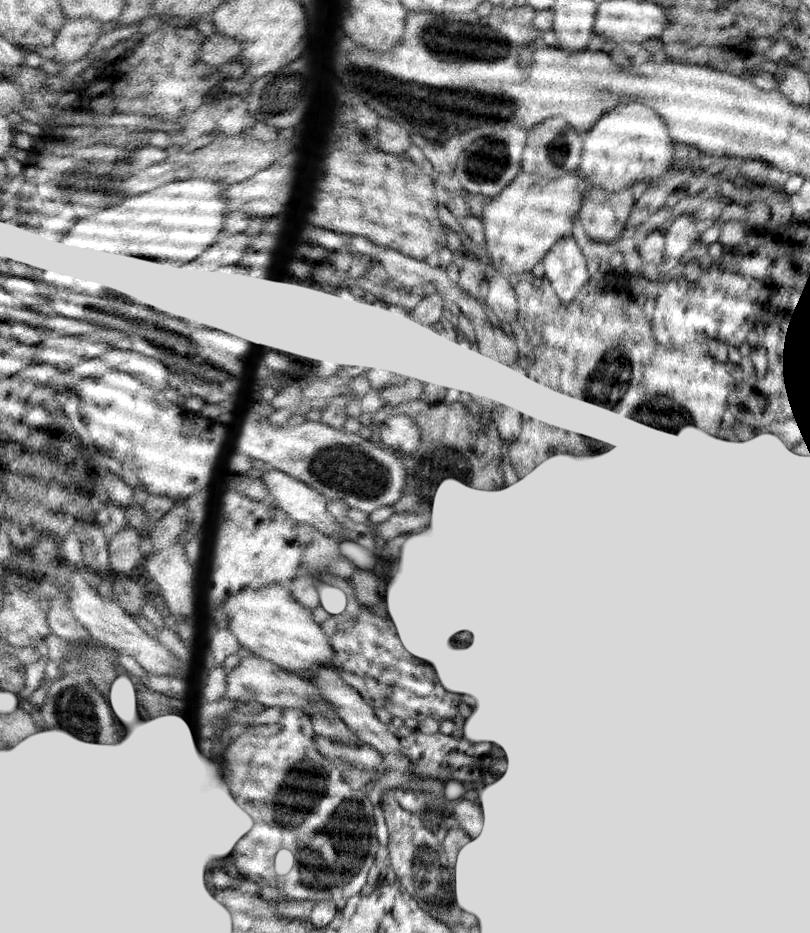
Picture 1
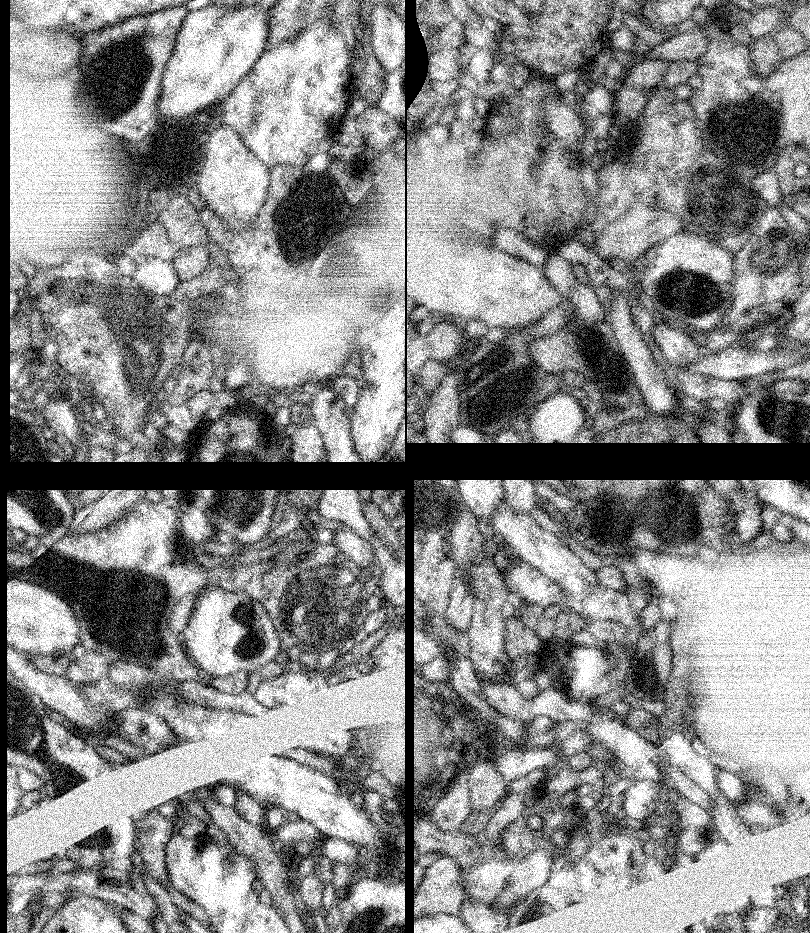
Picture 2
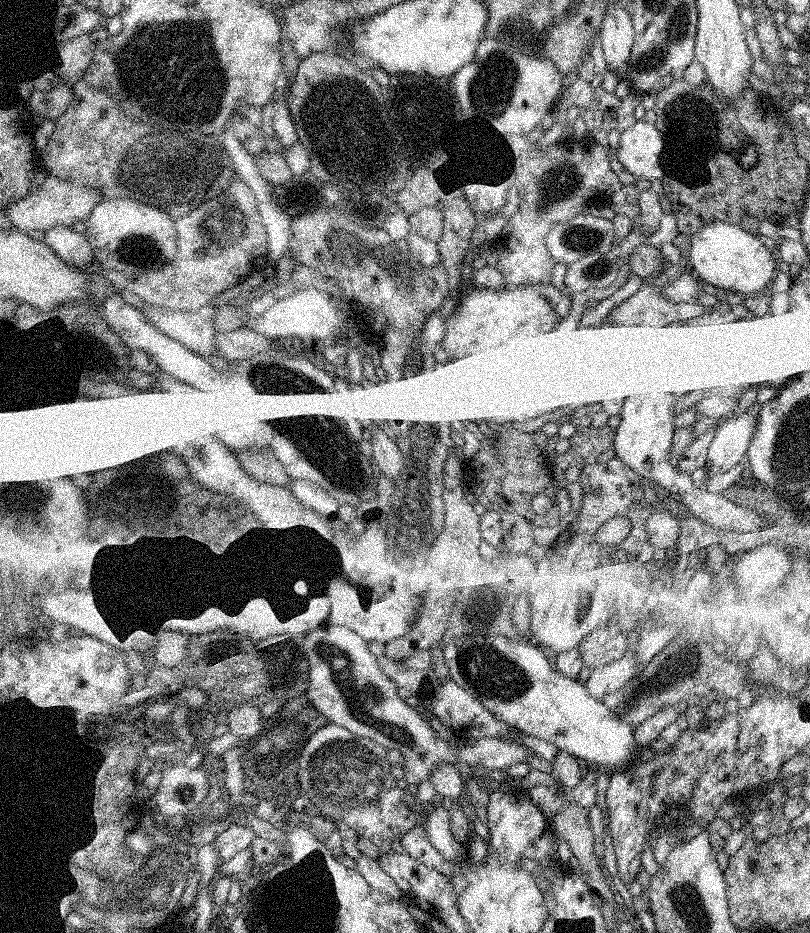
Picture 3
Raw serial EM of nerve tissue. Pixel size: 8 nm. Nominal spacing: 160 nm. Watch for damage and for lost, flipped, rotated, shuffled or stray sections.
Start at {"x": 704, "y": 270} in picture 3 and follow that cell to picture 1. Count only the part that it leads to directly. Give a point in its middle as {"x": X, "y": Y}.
{"x": 626, "y": 145}

